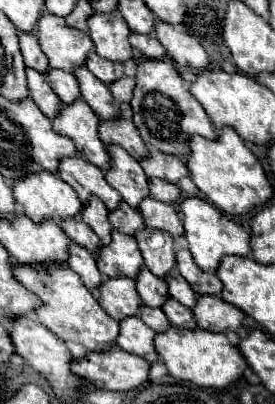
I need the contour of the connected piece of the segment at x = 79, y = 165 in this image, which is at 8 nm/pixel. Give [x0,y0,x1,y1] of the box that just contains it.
[58,157,122,211]

